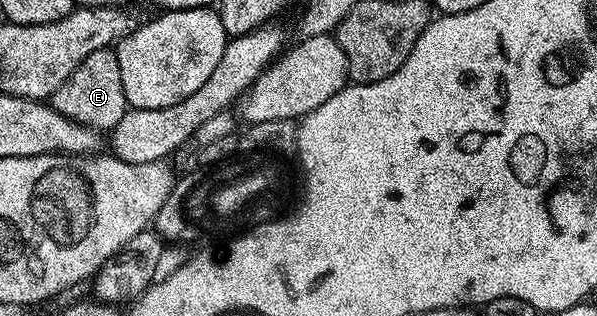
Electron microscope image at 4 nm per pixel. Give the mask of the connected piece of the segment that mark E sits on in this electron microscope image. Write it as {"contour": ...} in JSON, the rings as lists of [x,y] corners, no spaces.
{"contour":[[[114,49],[98,50],[93,52],[93,56],[85,56],[69,80],[65,80],[65,84],[51,94],[49,105],[71,122],[93,126],[100,132],[114,130],[129,108],[125,100],[125,84],[121,84],[121,64],[117,64]]]}

